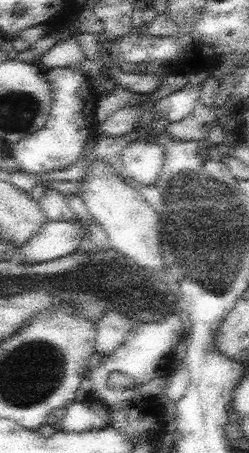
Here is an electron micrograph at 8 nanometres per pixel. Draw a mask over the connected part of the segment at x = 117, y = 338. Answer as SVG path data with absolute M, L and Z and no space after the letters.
M107 311L96 325L95 351L104 358L124 343L126 336L130 333L132 319L124 317L124 315L118 315L116 311L114 313L108 313Z

